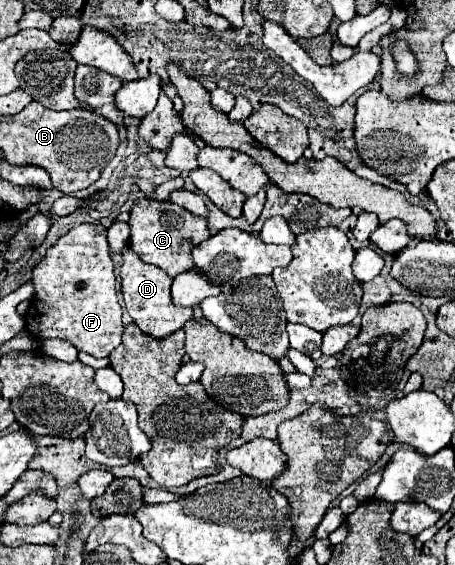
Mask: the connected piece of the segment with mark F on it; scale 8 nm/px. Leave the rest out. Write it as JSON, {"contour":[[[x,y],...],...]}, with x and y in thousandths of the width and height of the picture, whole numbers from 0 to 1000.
{"contour":[[[176,396],[149,407],[141,418],[123,425],[119,435],[105,439],[97,457],[70,474],[75,506],[75,527],[66,531],[66,545],[53,559],[57,584],[75,602],[101,605],[114,598],[154,605],[171,623],[189,623],[207,634],[233,634],[264,605],[268,605],[268,545],[259,538],[255,524],[255,503],[251,503],[251,478],[246,478],[246,457],[237,446],[233,428],[233,404],[224,396]]]}

